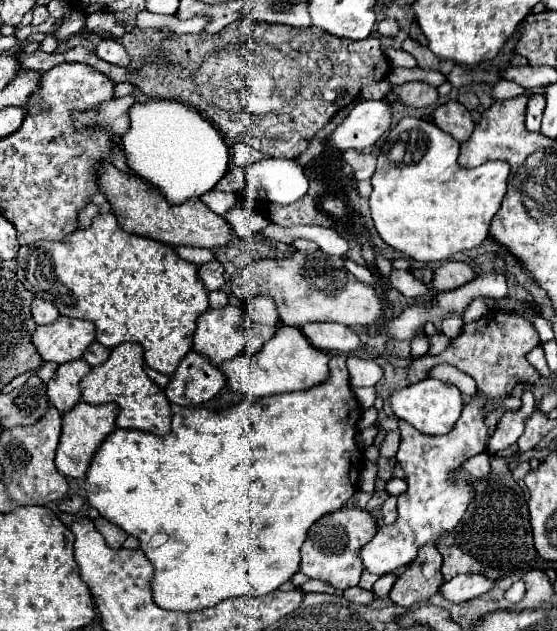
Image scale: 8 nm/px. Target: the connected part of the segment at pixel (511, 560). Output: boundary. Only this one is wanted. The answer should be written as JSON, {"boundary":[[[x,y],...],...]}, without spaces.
{"boundary":[[[492,456],[492,472],[488,478],[476,480],[476,496],[470,504],[460,526],[454,528],[440,544],[438,550],[444,558],[442,576],[444,580],[454,578],[456,574],[484,574],[490,580],[496,578],[518,578],[524,572],[536,568],[536,548],[530,530],[528,504],[524,500],[522,488],[516,484],[510,472],[512,456],[500,458]]]}

